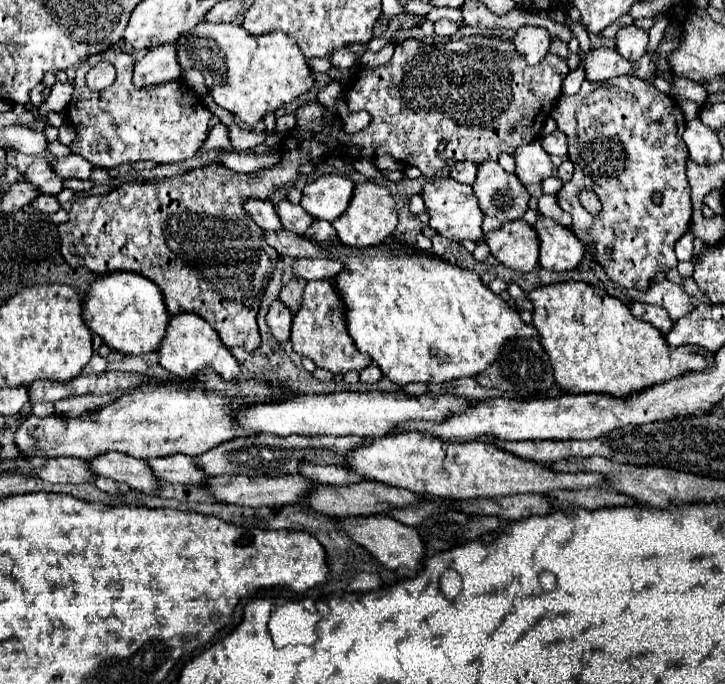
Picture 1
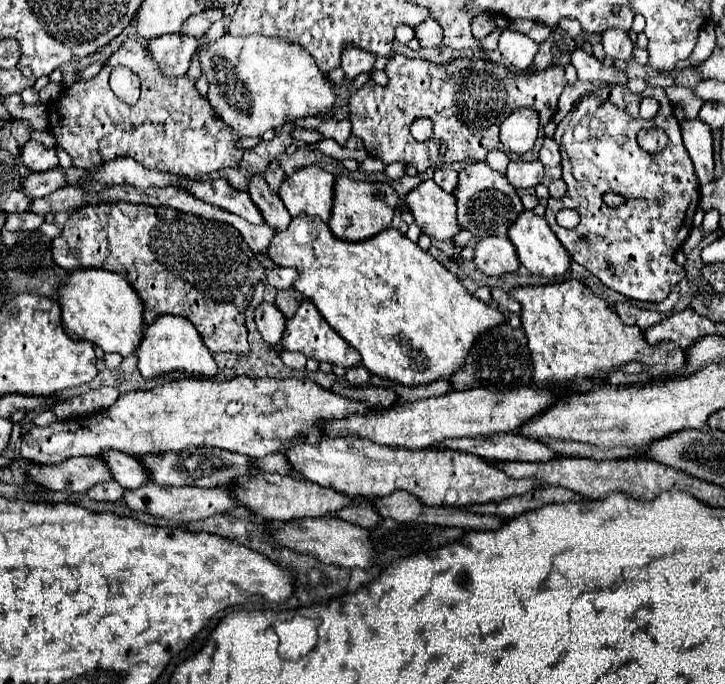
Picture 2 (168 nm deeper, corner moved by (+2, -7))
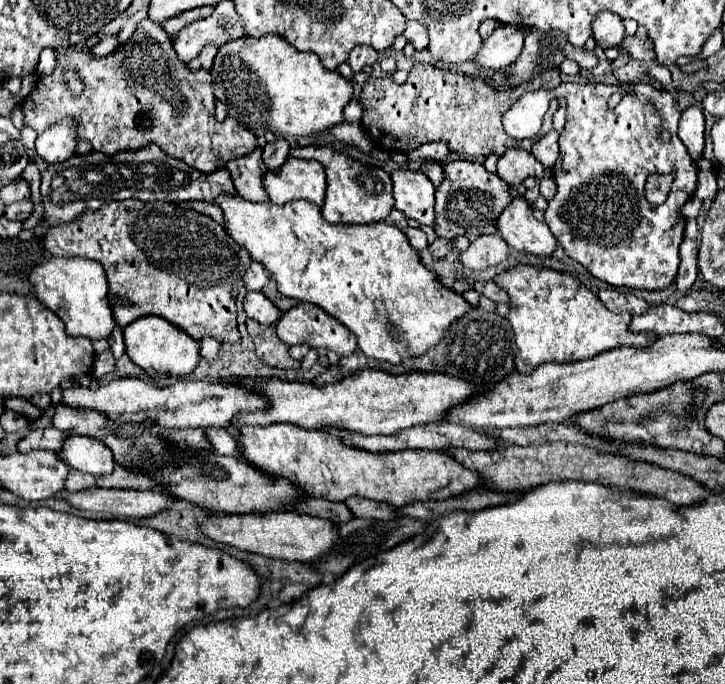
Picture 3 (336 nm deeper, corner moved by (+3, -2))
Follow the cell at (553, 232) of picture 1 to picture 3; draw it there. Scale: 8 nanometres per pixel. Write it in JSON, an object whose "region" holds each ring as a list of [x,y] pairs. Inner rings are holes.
{"region":[[[513,198],[513,202],[501,212],[497,230],[501,232],[501,238],[519,252],[549,258],[557,248],[557,240],[549,226],[535,220],[523,198]]]}

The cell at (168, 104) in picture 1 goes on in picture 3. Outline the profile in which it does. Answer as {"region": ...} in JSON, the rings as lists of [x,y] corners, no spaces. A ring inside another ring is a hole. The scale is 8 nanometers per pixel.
{"region":[[[145,18],[139,24],[139,28],[133,32],[131,40],[121,50],[117,50],[105,58],[91,58],[89,50],[81,50],[81,52],[59,54],[57,60],[59,60],[59,64],[53,70],[53,74],[39,76],[35,90],[21,104],[21,110],[25,114],[25,126],[31,126],[33,130],[37,130],[37,134],[51,128],[53,124],[57,124],[63,118],[73,118],[73,120],[77,120],[77,138],[87,140],[95,152],[117,154],[121,150],[141,150],[143,146],[153,142],[165,154],[179,158],[179,160],[187,162],[189,166],[193,166],[195,170],[207,172],[207,174],[223,168],[229,160],[247,156],[249,152],[253,152],[257,148],[255,136],[245,126],[235,122],[233,118],[227,116],[227,120],[217,124],[217,120],[213,116],[215,96],[213,96],[213,88],[211,88],[211,74],[207,70],[197,70],[197,72],[189,70],[187,64],[183,64],[177,58],[177,54],[171,46],[169,34],[155,22],[149,22],[149,18]],[[67,70],[75,70],[81,76],[81,80],[85,84],[81,94],[73,94],[69,90],[67,82],[63,80],[63,74]]]}

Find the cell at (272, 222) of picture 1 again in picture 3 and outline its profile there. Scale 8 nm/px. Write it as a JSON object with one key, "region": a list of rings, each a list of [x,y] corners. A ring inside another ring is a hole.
{"region":[[[149,144],[135,152],[117,152],[111,158],[101,152],[89,152],[85,156],[73,156],[57,166],[49,166],[43,172],[41,200],[45,206],[47,226],[57,226],[71,222],[77,212],[85,208],[99,208],[103,202],[111,200],[163,200],[163,202],[183,202],[183,200],[205,200],[215,202],[217,196],[235,196],[233,178],[227,168],[215,170],[213,174],[203,174],[189,168],[185,162],[167,156],[155,144]]]}

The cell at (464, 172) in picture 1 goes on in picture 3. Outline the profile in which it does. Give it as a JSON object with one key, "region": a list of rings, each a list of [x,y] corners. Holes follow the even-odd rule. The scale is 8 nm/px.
{"region":[[[425,162],[421,166],[421,172],[435,184],[439,186],[443,180],[445,180],[445,172],[443,172],[443,166],[439,162]]]}

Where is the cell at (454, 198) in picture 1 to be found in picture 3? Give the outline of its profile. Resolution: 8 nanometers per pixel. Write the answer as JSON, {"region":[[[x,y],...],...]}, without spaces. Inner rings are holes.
{"region":[[[399,168],[391,174],[395,208],[423,226],[435,226],[435,186],[423,172]]]}

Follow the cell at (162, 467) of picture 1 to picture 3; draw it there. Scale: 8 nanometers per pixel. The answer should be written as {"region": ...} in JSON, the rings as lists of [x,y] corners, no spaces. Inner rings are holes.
{"region":[[[73,434],[73,438],[65,442],[65,450],[59,454],[69,460],[75,470],[89,472],[93,476],[107,476],[115,470],[113,452],[103,442],[89,436]]]}

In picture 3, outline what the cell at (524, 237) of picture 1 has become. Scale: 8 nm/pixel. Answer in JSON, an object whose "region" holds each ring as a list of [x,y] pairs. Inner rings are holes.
{"region":[[[499,234],[493,236],[479,236],[469,244],[465,252],[461,252],[459,260],[463,266],[471,270],[485,270],[491,266],[501,264],[509,254],[509,246],[503,242]]]}

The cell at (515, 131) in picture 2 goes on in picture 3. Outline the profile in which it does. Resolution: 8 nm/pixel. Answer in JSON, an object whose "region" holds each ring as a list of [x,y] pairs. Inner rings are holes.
{"region":[[[639,82],[639,84],[623,84],[623,86],[607,86],[607,84],[577,84],[577,83],[561,83],[553,90],[533,90],[533,92],[527,92],[523,94],[503,116],[503,130],[515,138],[515,140],[525,140],[525,138],[533,138],[539,128],[541,128],[541,122],[543,122],[543,116],[549,108],[549,102],[551,98],[567,98],[567,122],[565,122],[565,128],[561,130],[559,134],[559,158],[553,166],[555,170],[555,180],[557,180],[557,194],[553,200],[549,200],[547,204],[547,210],[545,210],[545,222],[547,226],[551,228],[553,236],[557,238],[557,242],[563,246],[563,250],[567,252],[569,258],[573,258],[575,262],[583,264],[595,278],[611,284],[611,286],[617,286],[617,288],[637,288],[637,290],[665,290],[671,286],[671,282],[675,280],[675,274],[677,274],[677,268],[679,268],[679,244],[683,240],[683,230],[685,230],[685,218],[681,216],[681,208],[683,204],[693,196],[695,188],[697,188],[697,164],[689,158],[689,152],[685,150],[683,142],[679,140],[677,136],[677,122],[679,122],[679,110],[675,106],[675,100],[673,96],[667,92],[667,90],[661,90],[661,88],[655,88],[653,84],[647,84],[647,82]],[[619,92],[621,94],[621,102],[609,110],[607,108],[607,100],[611,98],[611,94]],[[659,130],[669,130],[671,132],[671,140],[669,142],[661,142],[657,136],[659,136]],[[653,172],[659,172],[659,174],[673,174],[675,176],[675,182],[671,186],[671,192],[669,192],[669,198],[665,200],[665,204],[661,206],[651,206],[645,198],[645,180],[649,174]]]}

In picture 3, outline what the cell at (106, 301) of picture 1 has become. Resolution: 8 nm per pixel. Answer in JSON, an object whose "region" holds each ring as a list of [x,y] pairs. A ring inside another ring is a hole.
{"region":[[[49,258],[41,266],[35,266],[33,272],[29,274],[31,284],[35,286],[37,300],[41,300],[49,310],[53,310],[65,324],[65,330],[69,336],[85,336],[91,340],[109,340],[113,330],[115,330],[115,316],[113,308],[109,304],[109,282],[103,272],[103,268],[93,262],[93,260],[83,260],[83,258]]]}

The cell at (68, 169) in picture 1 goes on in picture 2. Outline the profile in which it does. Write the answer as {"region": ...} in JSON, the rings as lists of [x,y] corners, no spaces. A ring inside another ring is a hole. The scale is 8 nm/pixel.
{"region":[[[52,169],[46,173],[30,173],[20,187],[22,191],[26,191],[26,195],[30,195],[30,199],[38,199],[38,197],[48,197],[50,193],[54,193],[64,185],[66,185],[64,173],[60,169]]]}

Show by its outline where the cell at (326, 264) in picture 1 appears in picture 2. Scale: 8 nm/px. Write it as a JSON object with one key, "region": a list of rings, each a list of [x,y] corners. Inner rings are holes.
{"region":[[[278,267],[278,269],[268,271],[268,275],[266,275],[266,283],[268,283],[270,287],[274,287],[274,289],[290,289],[296,277],[298,277],[298,271]]]}

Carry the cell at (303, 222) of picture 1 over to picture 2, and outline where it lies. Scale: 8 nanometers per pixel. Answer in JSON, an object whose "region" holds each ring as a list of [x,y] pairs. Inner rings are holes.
{"region":[[[252,175],[248,179],[248,195],[254,201],[254,205],[260,209],[264,221],[272,229],[284,231],[288,227],[292,217],[286,211],[282,199],[268,187],[268,183],[266,183],[266,179],[262,175]]]}

